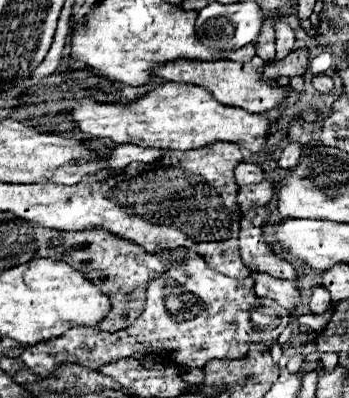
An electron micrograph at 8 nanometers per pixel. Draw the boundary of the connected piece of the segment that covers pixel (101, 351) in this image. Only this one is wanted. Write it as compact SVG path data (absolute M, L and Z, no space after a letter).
M179 249L181 255L185 255L183 261L171 263L167 257L159 257L167 265L167 277L161 277L159 281L151 281L147 285L147 305L139 321L135 325L107 333L99 329L75 329L75 333L67 333L67 337L59 337L59 341L51 341L51 345L37 345L31 349L25 349L21 355L21 361L33 369L35 375L39 377L53 377L55 369L65 363L77 363L89 369L99 369L107 363L119 361L119 359L143 359L149 355L169 355L175 359L179 367L205 367L211 359L243 359L249 353L251 343L265 343L273 345L283 327L289 325L291 311L283 311L283 307L275 307L277 303L267 297L257 297L253 291L255 279L245 277L245 279L233 279L227 275L217 273L215 269L209 269L197 253L191 253L187 249Z

